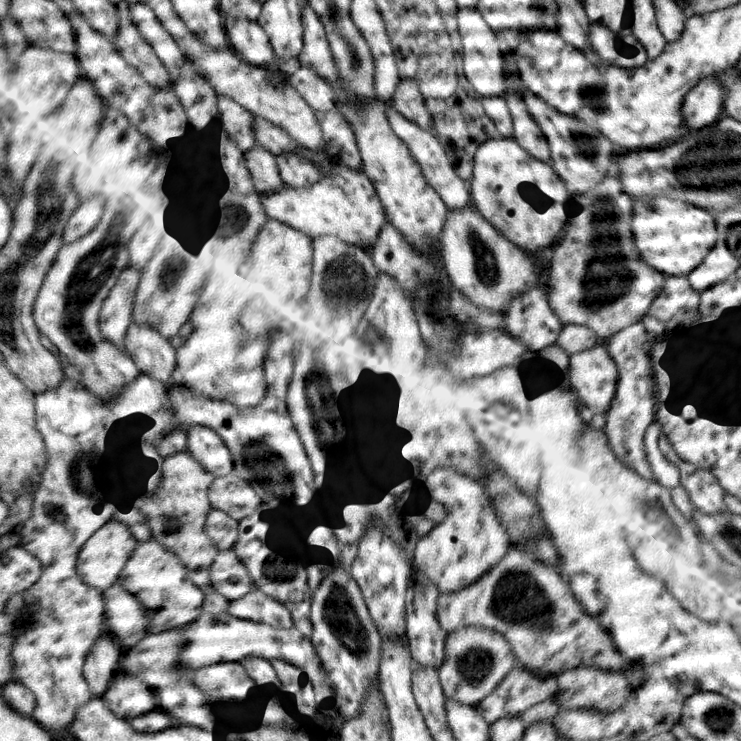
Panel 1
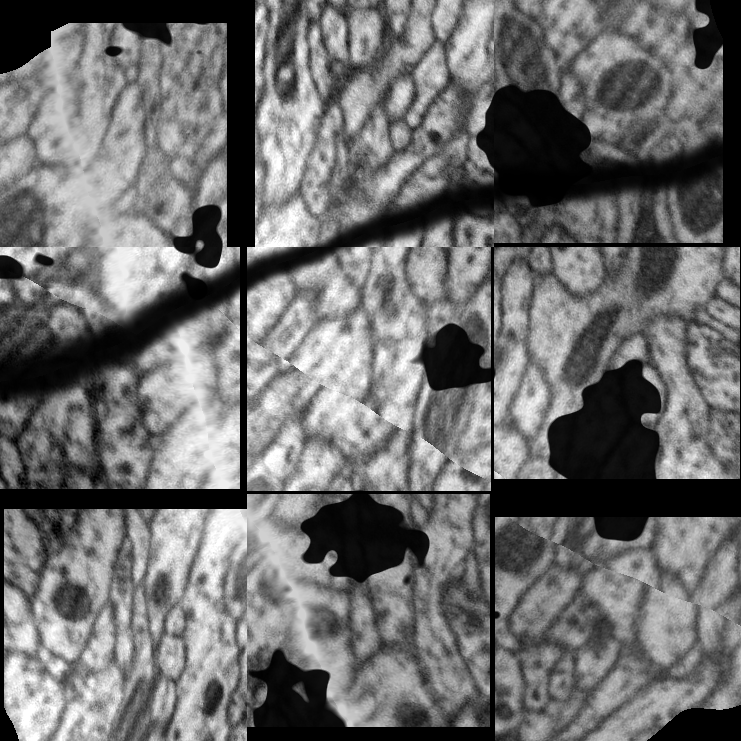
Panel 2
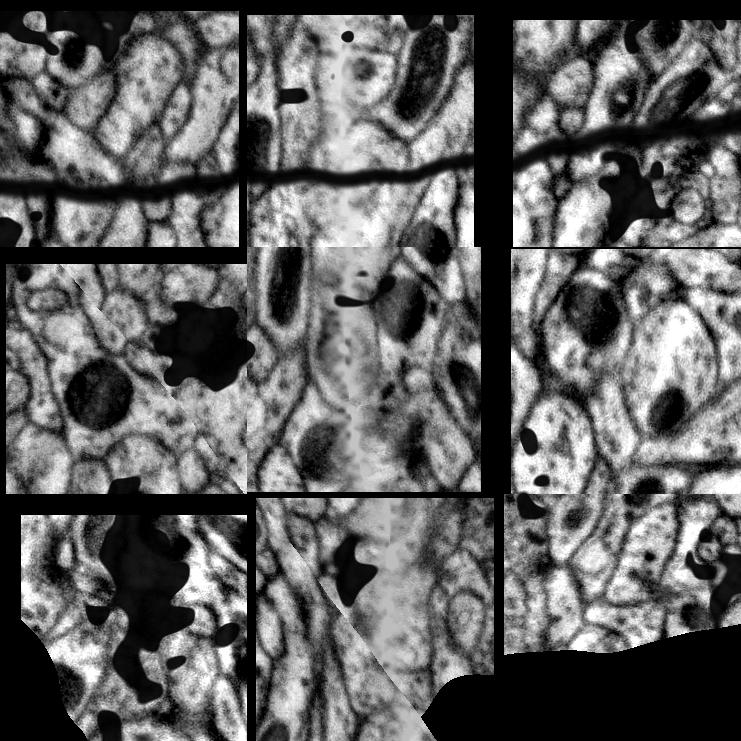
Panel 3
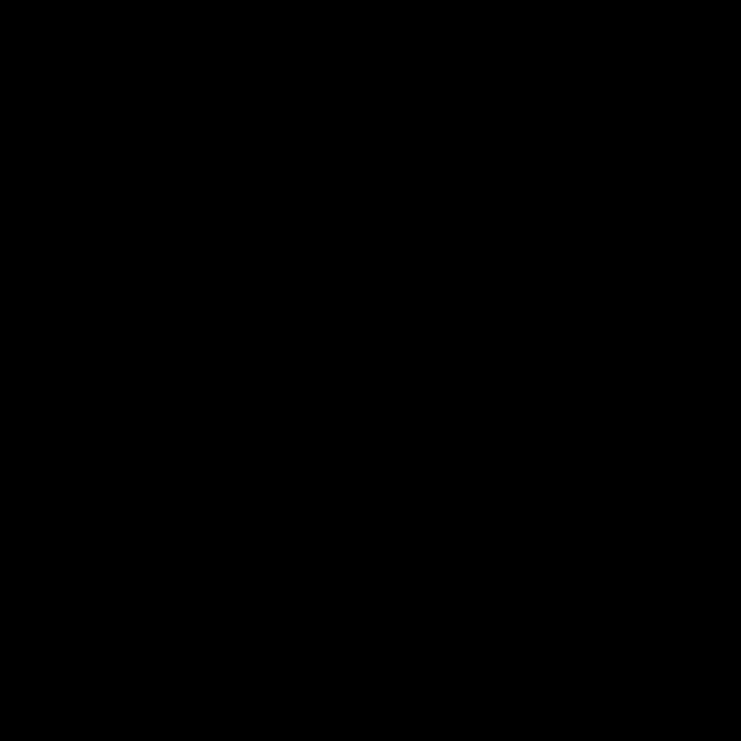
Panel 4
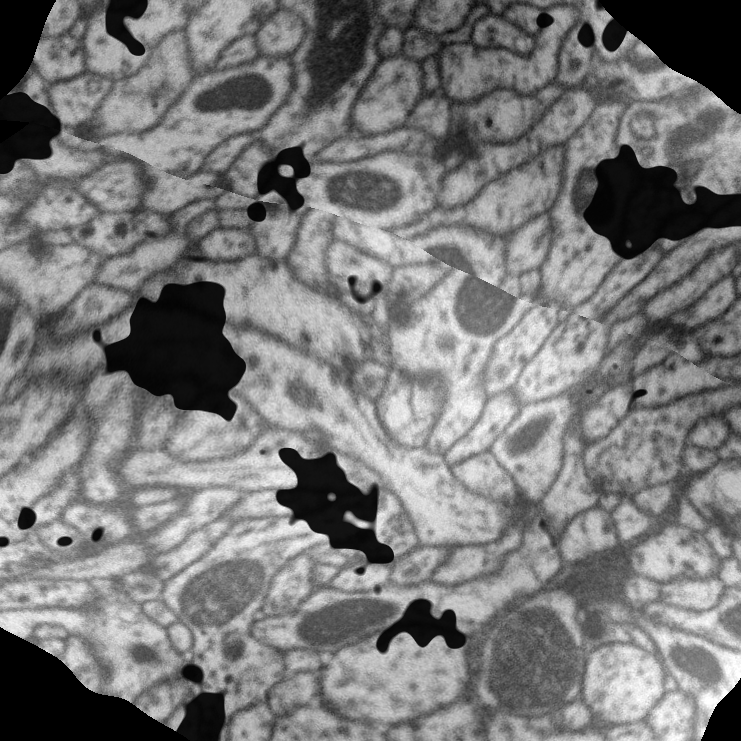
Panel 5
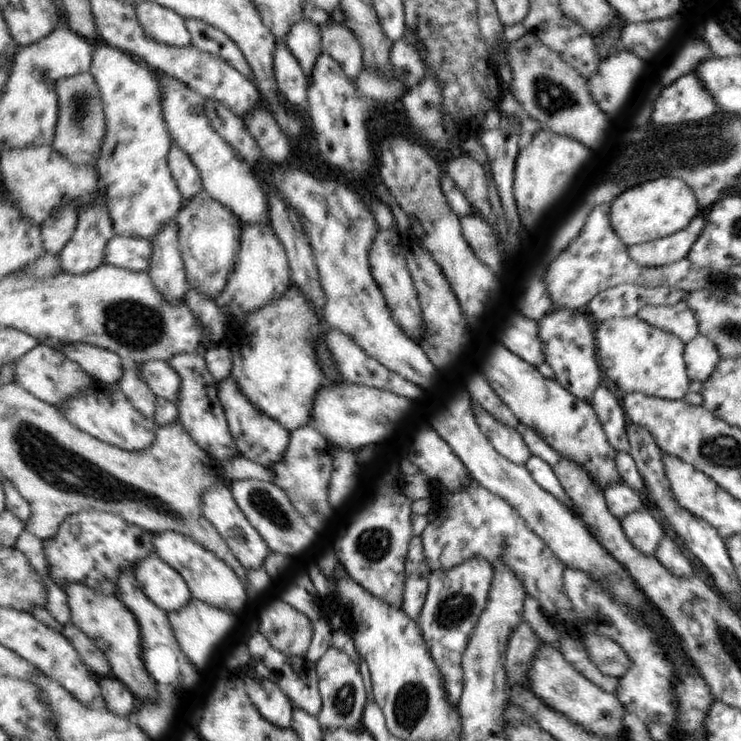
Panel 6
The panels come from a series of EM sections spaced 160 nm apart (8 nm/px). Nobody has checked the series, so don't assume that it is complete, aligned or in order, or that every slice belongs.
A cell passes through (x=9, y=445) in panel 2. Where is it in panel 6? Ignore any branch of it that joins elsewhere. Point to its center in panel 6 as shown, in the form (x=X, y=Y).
(x=700, y=357)

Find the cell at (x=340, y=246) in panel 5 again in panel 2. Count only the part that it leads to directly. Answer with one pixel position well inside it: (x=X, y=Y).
(x=481, y=243)

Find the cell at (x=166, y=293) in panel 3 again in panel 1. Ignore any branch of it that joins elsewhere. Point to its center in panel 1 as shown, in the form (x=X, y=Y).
(x=230, y=495)

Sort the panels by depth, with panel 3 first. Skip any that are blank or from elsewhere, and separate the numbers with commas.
3, 1, 2, 6, 5

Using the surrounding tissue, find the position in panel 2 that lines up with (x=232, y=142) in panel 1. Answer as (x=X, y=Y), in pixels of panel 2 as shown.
(x=423, y=128)

